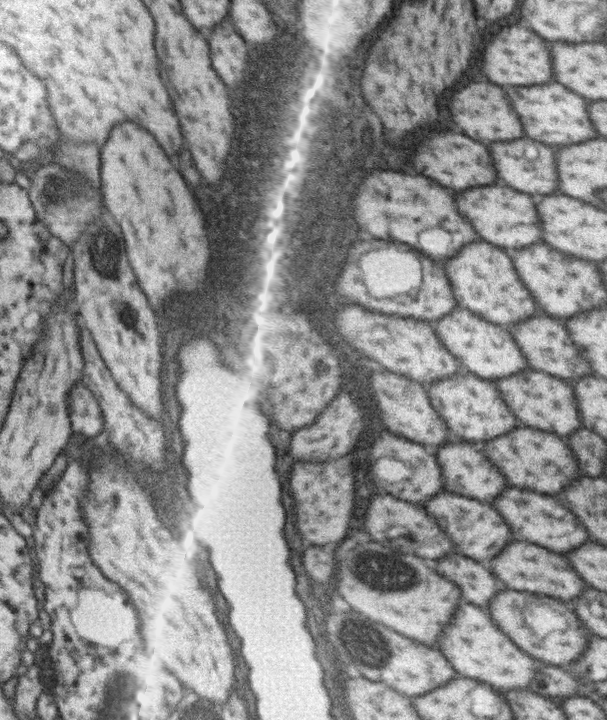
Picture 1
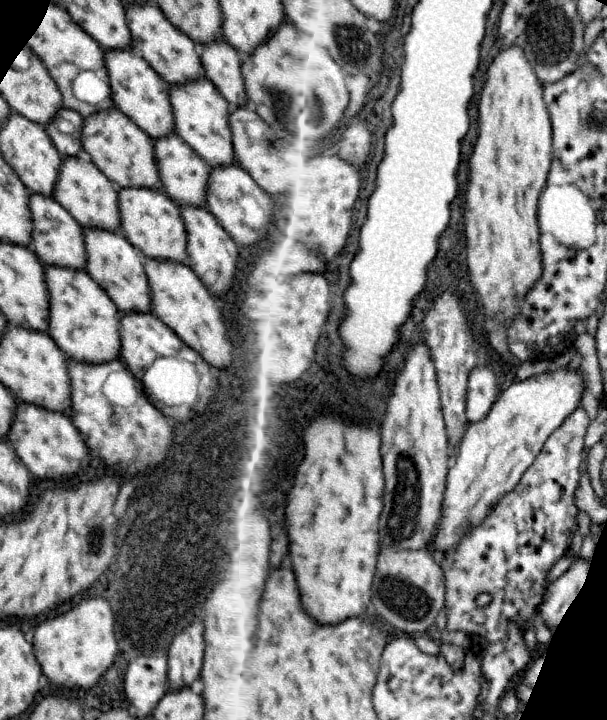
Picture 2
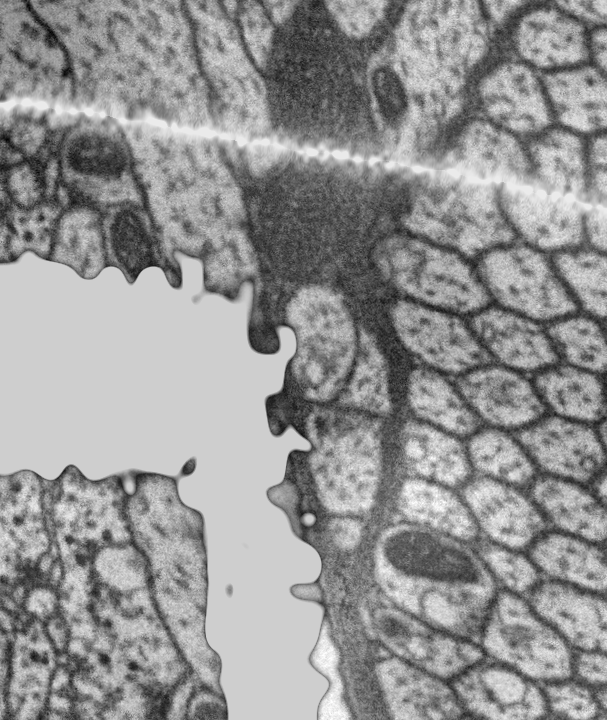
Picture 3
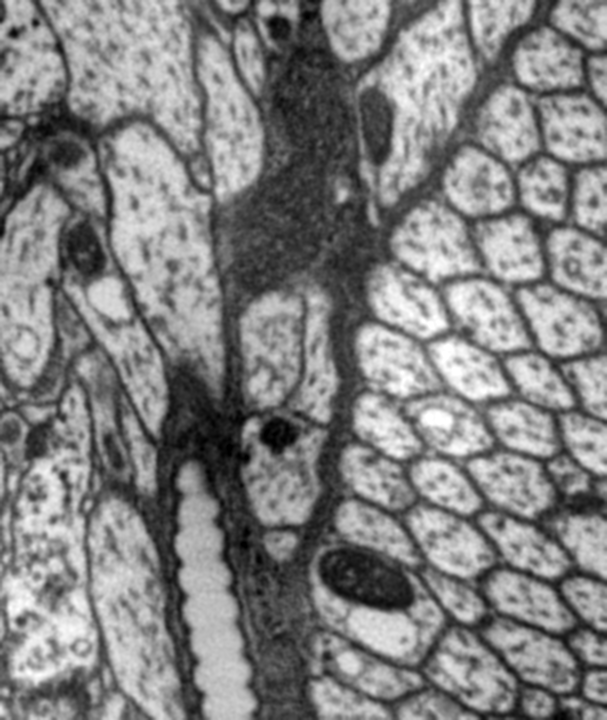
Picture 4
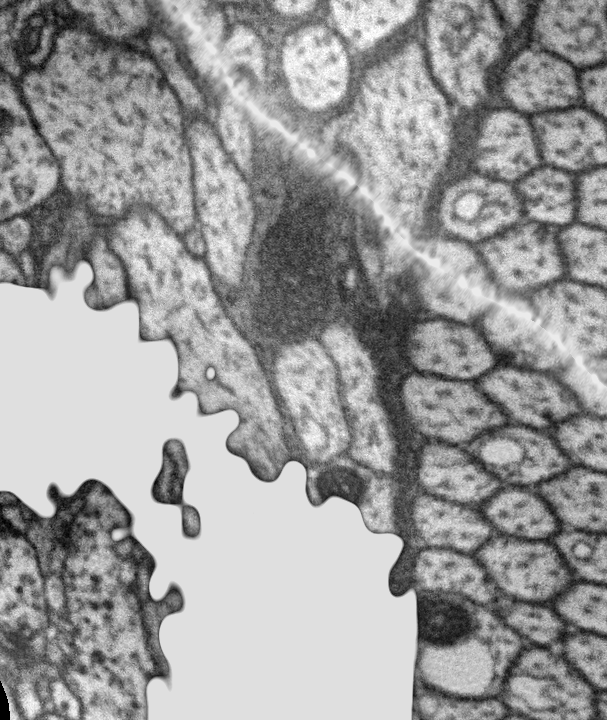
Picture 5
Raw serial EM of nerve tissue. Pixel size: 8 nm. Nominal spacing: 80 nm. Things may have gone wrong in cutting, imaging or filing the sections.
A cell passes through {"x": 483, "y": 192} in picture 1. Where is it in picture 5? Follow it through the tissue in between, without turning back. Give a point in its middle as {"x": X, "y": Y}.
{"x": 525, "y": 256}

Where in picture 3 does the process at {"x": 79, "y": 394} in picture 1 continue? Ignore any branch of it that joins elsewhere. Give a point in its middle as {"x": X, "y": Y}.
{"x": 127, "y": 660}

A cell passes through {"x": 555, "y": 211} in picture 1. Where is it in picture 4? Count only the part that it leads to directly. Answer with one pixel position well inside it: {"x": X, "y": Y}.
{"x": 574, "y": 262}

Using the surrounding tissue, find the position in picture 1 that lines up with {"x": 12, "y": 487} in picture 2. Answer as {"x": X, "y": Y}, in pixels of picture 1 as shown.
{"x": 476, "y": 116}

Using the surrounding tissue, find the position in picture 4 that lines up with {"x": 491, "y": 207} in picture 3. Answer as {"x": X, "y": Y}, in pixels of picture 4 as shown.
{"x": 451, "y": 230}

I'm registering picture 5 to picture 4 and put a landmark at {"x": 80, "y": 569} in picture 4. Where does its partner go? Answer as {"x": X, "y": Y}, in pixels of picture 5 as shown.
{"x": 141, "y": 649}

